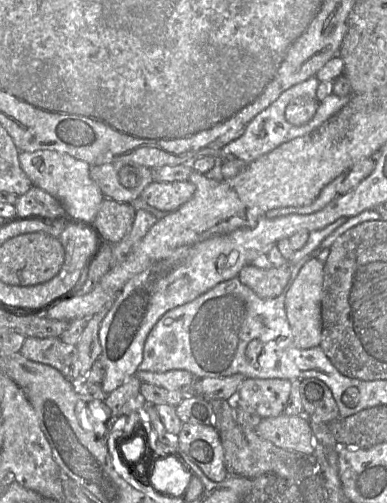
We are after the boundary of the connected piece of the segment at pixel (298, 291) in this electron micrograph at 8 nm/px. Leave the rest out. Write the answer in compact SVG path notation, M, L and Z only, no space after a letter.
M309 256L285 295L285 310L293 335L293 343L301 349L316 347L321 341L321 296L323 277L323 264L317 258Z

